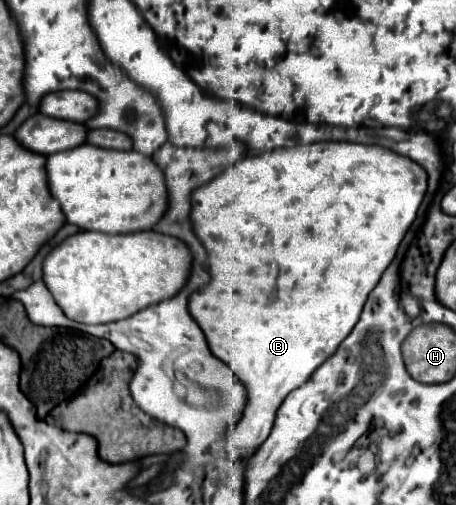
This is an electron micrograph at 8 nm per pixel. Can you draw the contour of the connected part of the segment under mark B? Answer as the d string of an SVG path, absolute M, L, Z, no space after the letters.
M346 141L308 143L308 145L278 149L274 153L244 157L244 159L236 161L234 165L228 165L210 183L204 183L196 191L192 191L192 195L190 195L192 229L194 229L196 237L202 241L202 245L206 247L206 253L208 253L206 265L210 271L210 281L188 297L188 311L194 317L194 321L200 325L200 329L204 331L212 355L218 357L220 361L224 361L232 369L232 373L240 379L240 383L244 383L244 389L246 389L244 415L226 433L226 437L228 437L226 451L228 451L232 461L236 461L236 463L248 461L260 449L260 445L270 435L270 431L274 427L276 413L278 413L280 405L284 403L284 399L288 397L288 393L302 387L312 377L312 373L350 335L350 331L358 323L358 317L360 317L362 307L368 299L368 293L376 287L384 269L390 265L404 233L408 231L408 227L416 219L424 191L426 191L426 175L418 163L412 163L412 161L404 159L402 155L392 155L392 151L384 151L384 147L370 147L370 145L346 143Z

